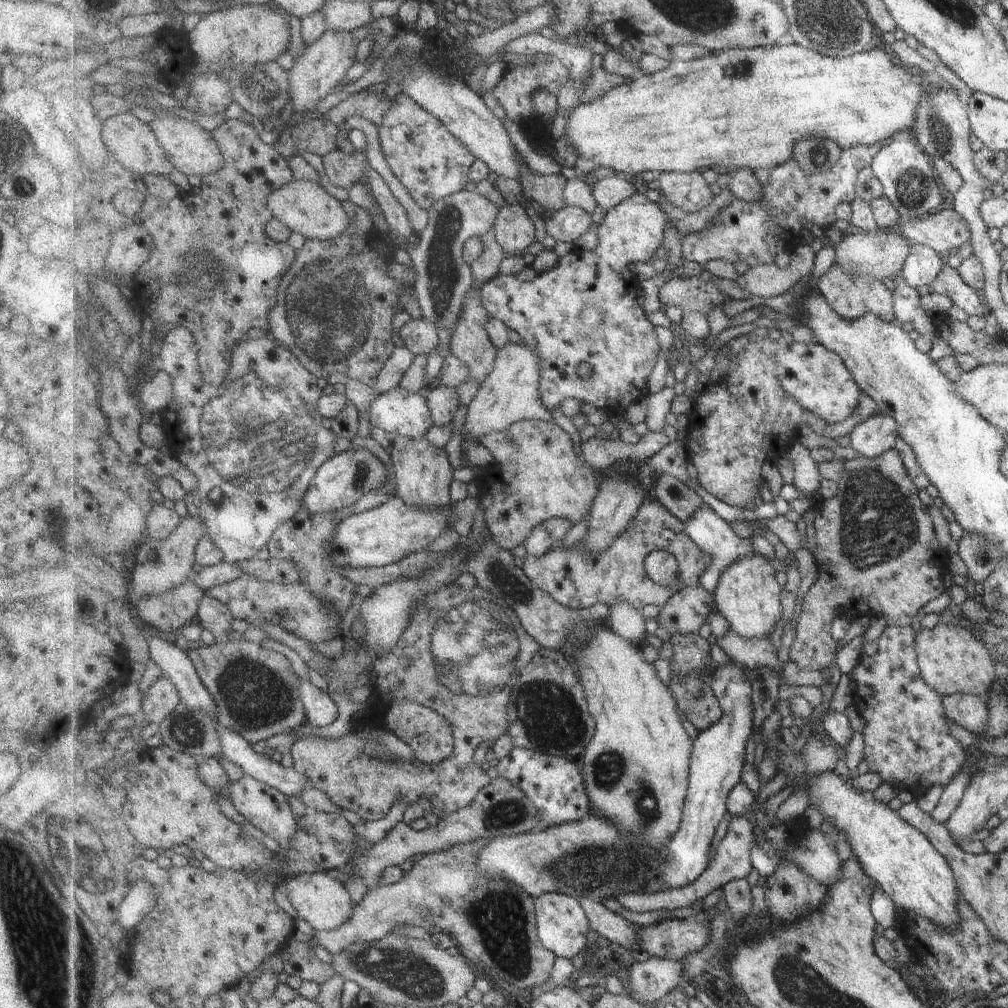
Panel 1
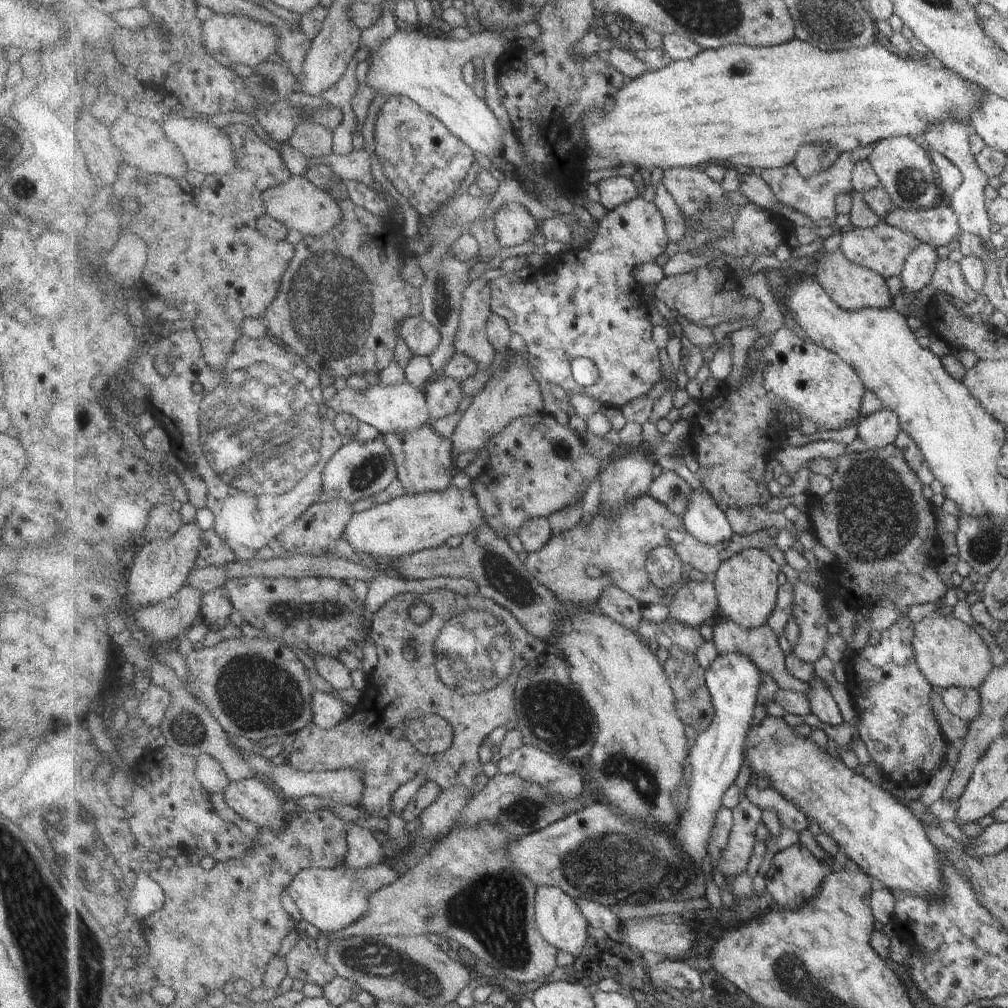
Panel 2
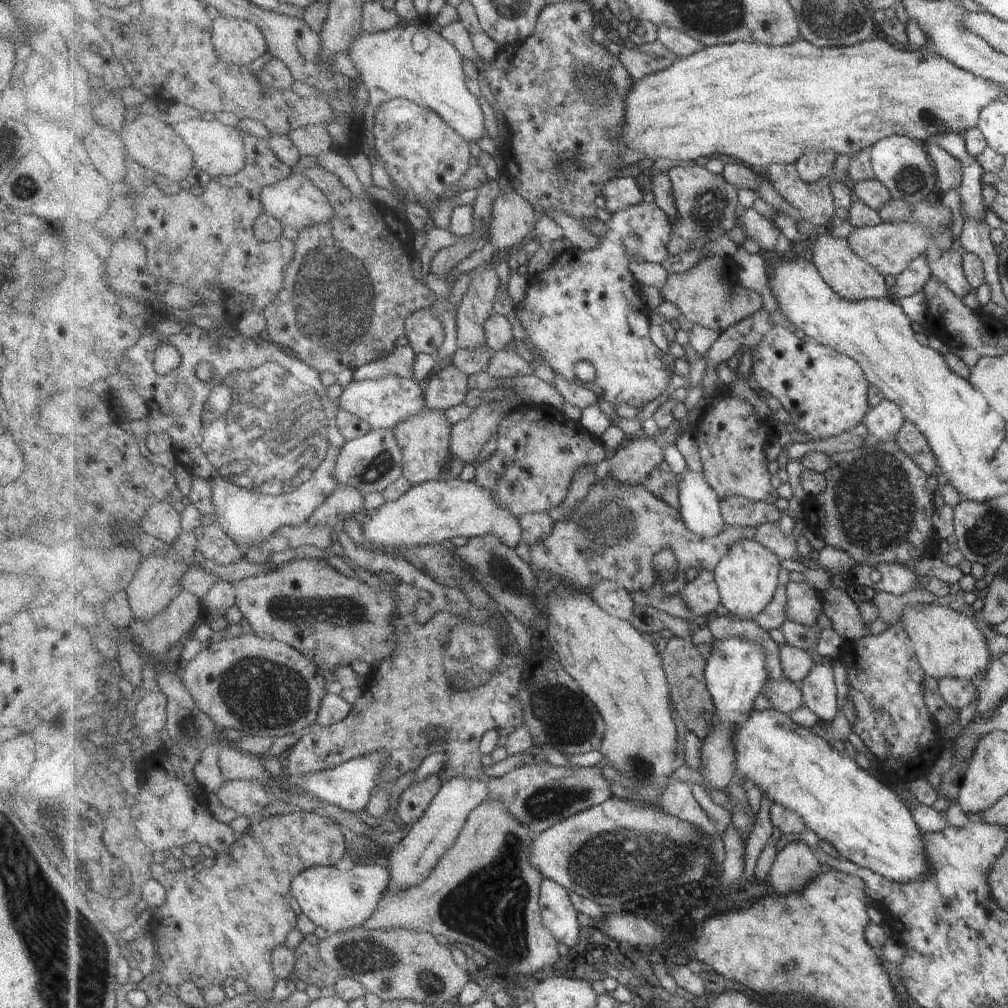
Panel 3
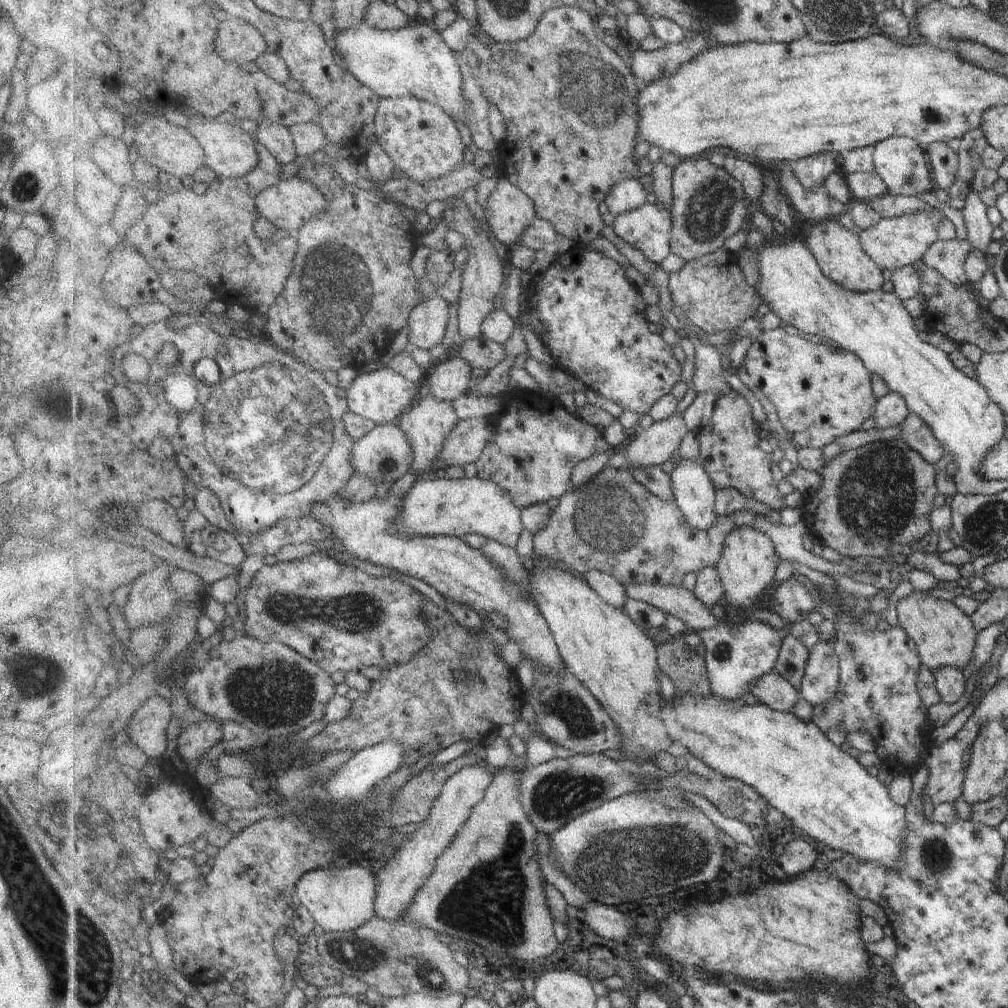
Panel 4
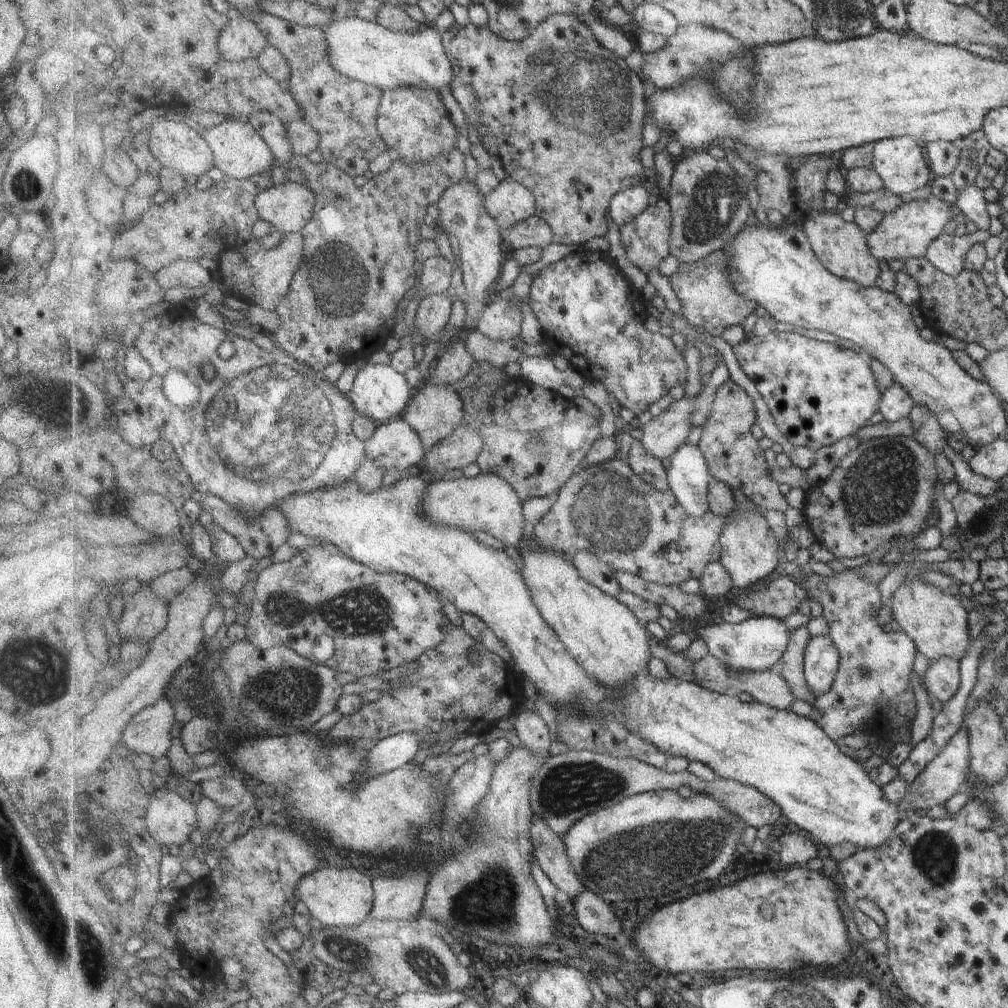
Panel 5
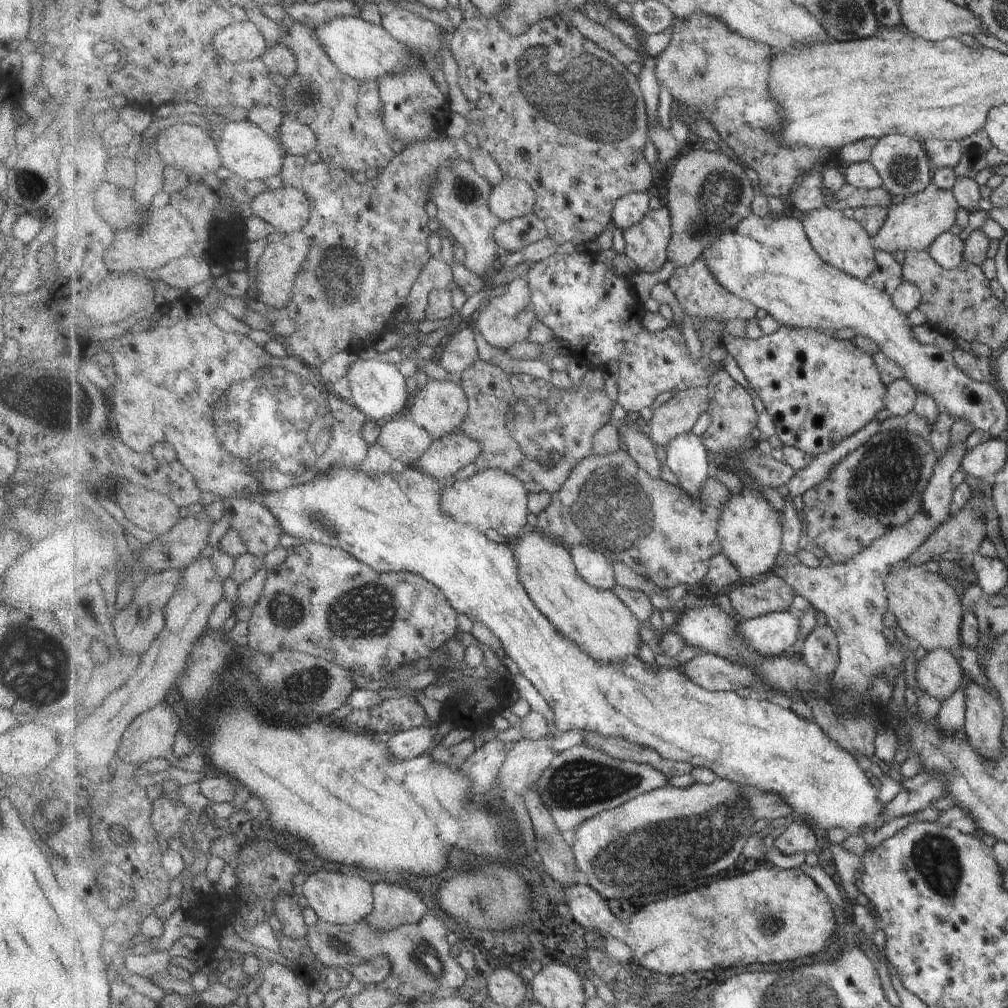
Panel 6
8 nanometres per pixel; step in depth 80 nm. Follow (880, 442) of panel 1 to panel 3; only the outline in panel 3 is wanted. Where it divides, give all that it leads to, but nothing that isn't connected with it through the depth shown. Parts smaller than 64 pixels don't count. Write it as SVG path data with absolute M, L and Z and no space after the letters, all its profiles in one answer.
M885 399L872 408L871 413L864 420L864 425L868 434L880 442L891 440L891 436L896 437L905 420L900 406Z

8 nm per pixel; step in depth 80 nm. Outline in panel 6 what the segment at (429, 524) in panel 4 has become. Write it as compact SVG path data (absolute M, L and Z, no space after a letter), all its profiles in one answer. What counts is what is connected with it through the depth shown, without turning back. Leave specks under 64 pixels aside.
M489 469L471 478L457 480L454 486L444 487L442 508L460 524L472 524L483 531L494 529L509 543L513 543L520 540L529 529L529 494L523 480L518 480L504 469Z

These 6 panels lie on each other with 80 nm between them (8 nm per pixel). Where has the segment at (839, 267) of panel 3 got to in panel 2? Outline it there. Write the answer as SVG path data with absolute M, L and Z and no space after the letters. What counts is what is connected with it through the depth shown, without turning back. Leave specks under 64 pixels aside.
M841 248L824 256L818 264L815 276L816 280L824 286L824 290L832 296L832 300L835 300L836 304L840 304L844 310L860 312L862 308L890 308L893 306L888 288L886 288L885 278L868 268L862 268L860 264L854 264L852 260L848 260L848 256Z

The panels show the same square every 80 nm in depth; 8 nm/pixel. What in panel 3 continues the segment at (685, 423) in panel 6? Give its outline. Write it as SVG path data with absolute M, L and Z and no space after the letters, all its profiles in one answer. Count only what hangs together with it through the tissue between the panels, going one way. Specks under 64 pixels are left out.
M673 420L666 428L662 438L637 438L629 441L611 459L612 469L610 476L614 476L618 482L628 485L645 485L650 474L664 465L664 446L678 444L680 440L680 428L682 422Z

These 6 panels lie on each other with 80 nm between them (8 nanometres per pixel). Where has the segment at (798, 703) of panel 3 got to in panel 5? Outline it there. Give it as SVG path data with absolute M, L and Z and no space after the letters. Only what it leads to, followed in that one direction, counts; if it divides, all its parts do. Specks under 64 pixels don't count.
M711 653L696 663L696 680L698 680L697 684L703 685L706 689L711 689L712 692L734 697L747 692L756 701L771 705L772 708L780 710L790 710L792 704L797 700L792 686L790 686L788 680L781 674L779 669L760 670L760 672L748 672L748 670L744 670L744 672L740 672L736 668L730 668L726 662L722 662L720 658L712 656Z

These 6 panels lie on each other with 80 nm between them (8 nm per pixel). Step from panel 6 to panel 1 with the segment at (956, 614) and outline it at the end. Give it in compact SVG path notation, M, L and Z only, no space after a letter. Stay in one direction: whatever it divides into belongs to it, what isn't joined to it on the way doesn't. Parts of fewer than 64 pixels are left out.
M946 616L932 629L923 629L916 635L918 665L924 682L941 696L964 693L984 697L996 680L996 671L989 650L969 630L954 624Z

